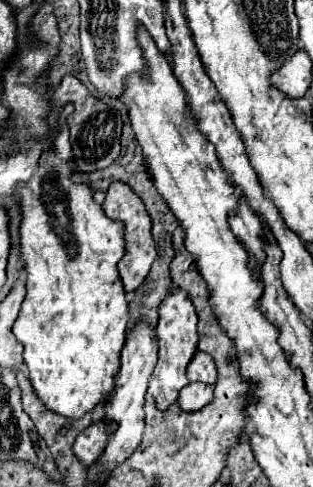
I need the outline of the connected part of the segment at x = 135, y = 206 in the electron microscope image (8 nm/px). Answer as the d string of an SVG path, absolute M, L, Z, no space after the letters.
M121 180L111 182L109 190L107 190L107 198L103 202L103 210L109 218L113 220L123 220L125 222L125 240L127 240L127 254L125 258L119 262L119 274L123 280L123 286L127 292L133 292L135 288L139 288L145 280L145 276L149 274L149 268L153 264L153 260L157 258L155 252L155 242L151 236L151 218L147 214L147 208L143 204L143 200L133 192L133 188Z

